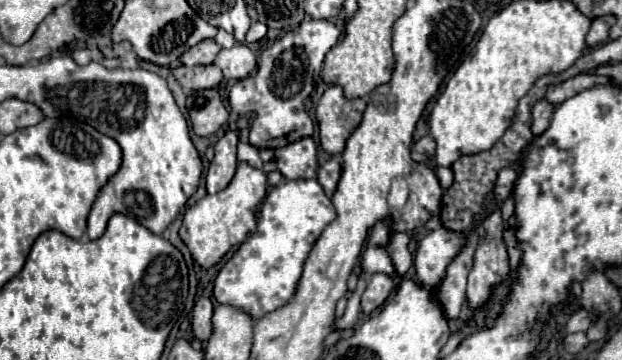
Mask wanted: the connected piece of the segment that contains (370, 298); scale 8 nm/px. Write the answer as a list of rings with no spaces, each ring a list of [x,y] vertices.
[[[374,273],[362,295],[364,315],[370,315],[376,307],[380,307],[386,301],[386,297],[390,295],[392,287],[394,287],[394,281],[386,273]]]

